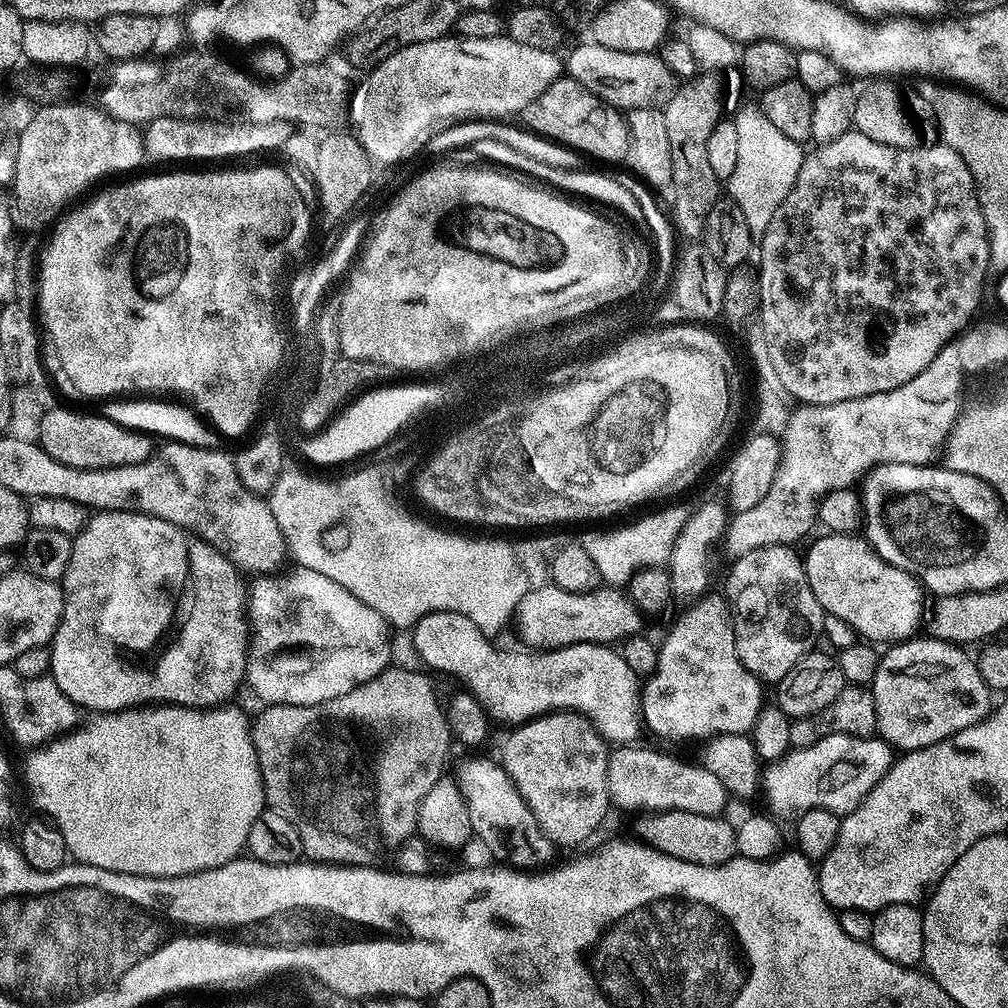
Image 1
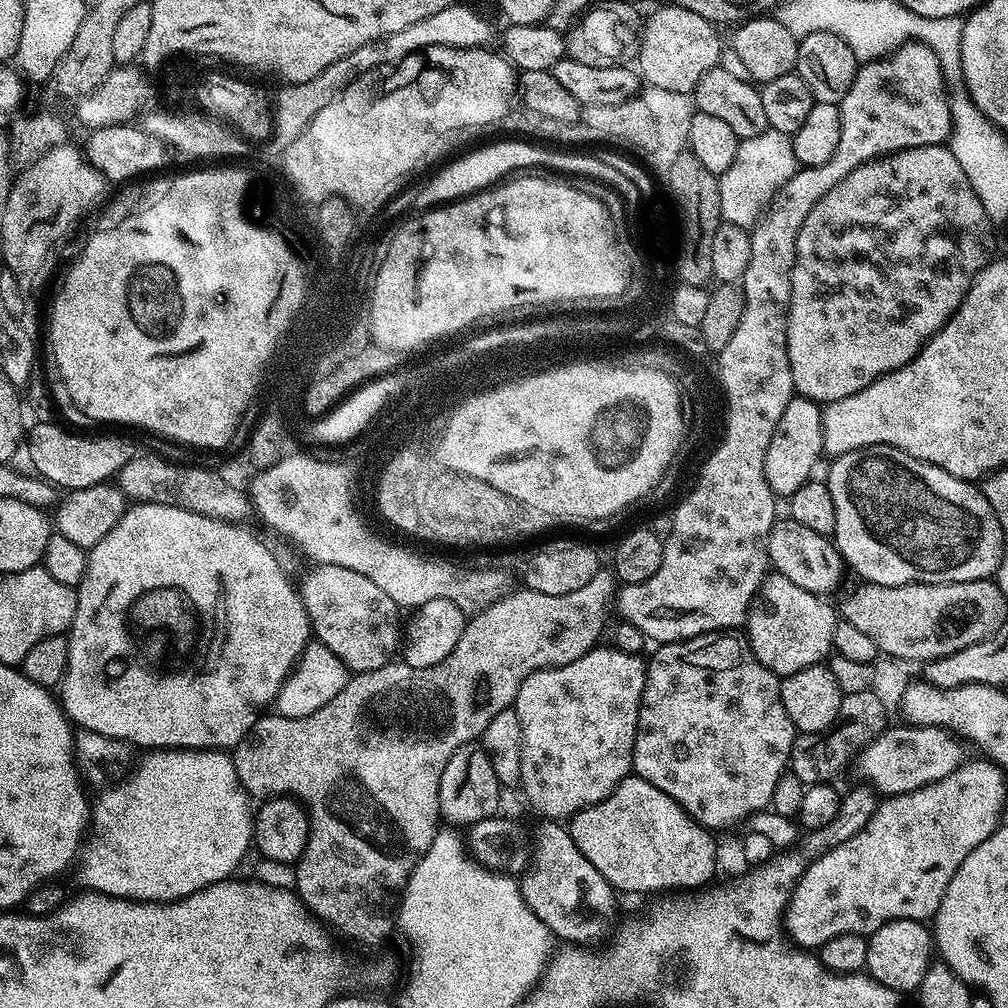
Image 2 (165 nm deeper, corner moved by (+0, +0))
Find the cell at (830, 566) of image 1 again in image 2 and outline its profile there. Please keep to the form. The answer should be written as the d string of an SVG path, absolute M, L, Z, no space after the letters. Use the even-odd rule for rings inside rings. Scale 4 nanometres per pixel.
M790 518L777 519L768 536L768 559L771 567L781 572L794 586L802 586L802 590L812 592L816 596L827 597L828 592L836 588L840 580L842 561L840 552L829 537L814 534L806 526L794 522Z

